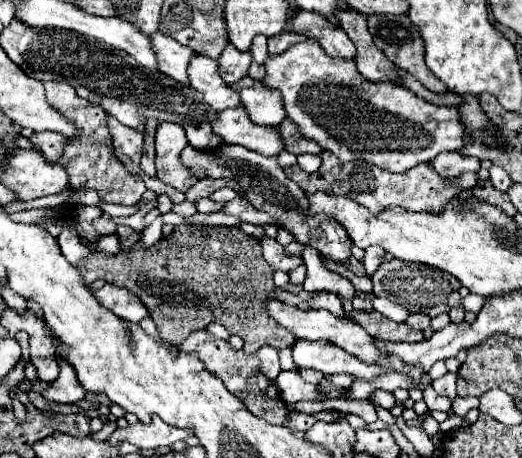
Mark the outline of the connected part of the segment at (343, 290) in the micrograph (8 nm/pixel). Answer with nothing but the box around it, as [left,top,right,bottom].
[303,247,355,301]

